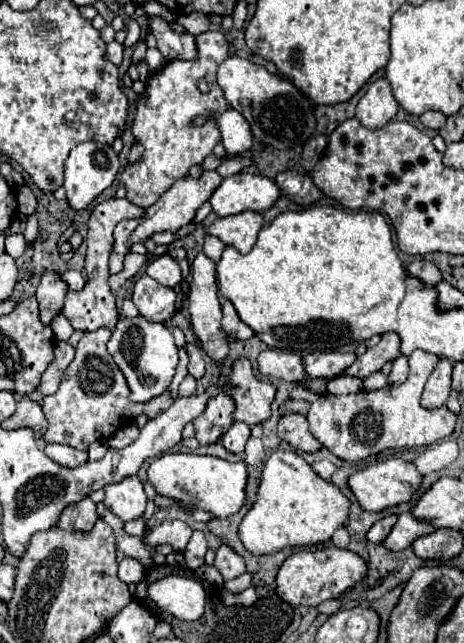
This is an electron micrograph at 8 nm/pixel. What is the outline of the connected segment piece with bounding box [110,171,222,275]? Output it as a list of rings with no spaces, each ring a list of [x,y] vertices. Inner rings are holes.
[[[204,171],[200,179],[192,179],[190,175],[178,179],[152,207],[146,209],[146,213],[142,217],[136,219],[124,219],[116,225],[114,229],[114,237],[116,237],[116,245],[110,253],[110,273],[116,275],[124,269],[124,257],[130,253],[130,247],[134,243],[144,243],[148,241],[154,233],[162,233],[162,231],[172,231],[176,233],[180,227],[188,225],[196,213],[196,209],[208,201],[208,197],[214,193],[214,189],[220,185],[222,177],[218,175],[218,171]]]

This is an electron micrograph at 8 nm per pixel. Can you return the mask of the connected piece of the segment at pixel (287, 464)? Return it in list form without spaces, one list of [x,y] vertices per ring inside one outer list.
[[[276,449],[260,475],[256,501],[244,515],[238,535],[252,555],[270,555],[284,547],[304,547],[330,541],[332,533],[344,525],[350,501],[336,485],[320,479],[296,451]]]

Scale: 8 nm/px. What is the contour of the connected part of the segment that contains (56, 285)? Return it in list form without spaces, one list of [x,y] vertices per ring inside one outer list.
[[[46,271],[42,275],[42,281],[36,289],[36,299],[40,301],[40,319],[44,323],[50,323],[54,315],[60,313],[66,293],[68,293],[68,283],[64,281],[62,273]]]

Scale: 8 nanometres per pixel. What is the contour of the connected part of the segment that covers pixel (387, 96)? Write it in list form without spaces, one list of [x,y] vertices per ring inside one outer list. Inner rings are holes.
[[[376,79],[366,95],[356,105],[356,119],[368,129],[384,127],[398,111],[398,103],[392,95],[392,85],[386,79]]]

